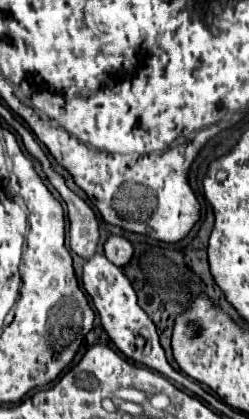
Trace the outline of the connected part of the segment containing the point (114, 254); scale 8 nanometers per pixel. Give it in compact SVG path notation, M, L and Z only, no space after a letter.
M111 234L105 240L103 250L105 250L105 256L117 266L125 266L133 256L133 246L129 244L129 240L125 236L117 236L117 234Z

